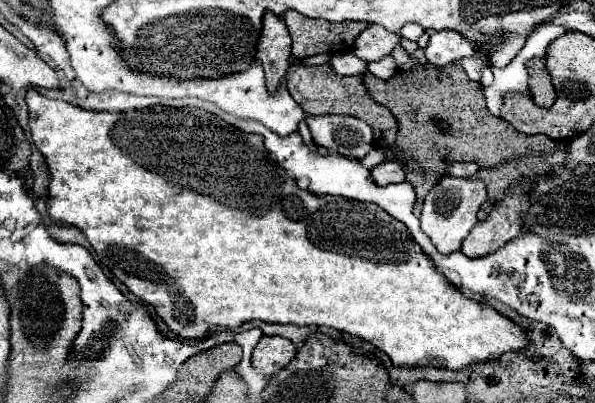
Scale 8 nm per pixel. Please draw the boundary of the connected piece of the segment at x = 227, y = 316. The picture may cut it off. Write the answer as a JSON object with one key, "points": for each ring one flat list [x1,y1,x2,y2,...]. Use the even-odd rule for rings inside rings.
{"points":[[28,89,26,93,26,105,28,105,28,125,32,131,32,141,38,147,38,151,44,155,48,173,50,173,50,185,48,185,48,217,52,223,68,223,78,227,88,243,94,247,96,255,100,257,100,263,110,269,116,279,120,279,130,293,140,297,142,301,150,303,158,317,168,325,172,333,178,333,178,337,184,339,202,339,212,327,226,327,234,329,240,327,246,321,260,319,266,323,294,323,294,325,324,325,334,327,338,331,358,335,366,343,374,345,376,349,384,351,392,363,408,365,408,367,446,367,446,369,462,369,470,363,478,361,494,361,506,351,518,351,528,345,522,329,512,323,508,317,500,315,492,307,466,299,456,287,448,283,448,279,434,269,434,263,428,255,422,253,420,245,412,241,408,229,390,217,384,209,360,203,344,197,316,197,310,191,302,191,296,187,296,181,286,175,286,171,270,159,268,151,264,153,264,143,260,135,250,135,236,131,232,127,222,127,222,121,196,107,150,107,144,111,132,111,132,113,94,113,80,109,76,105,70,105,66,101,54,101,40,95,36,89]]}

